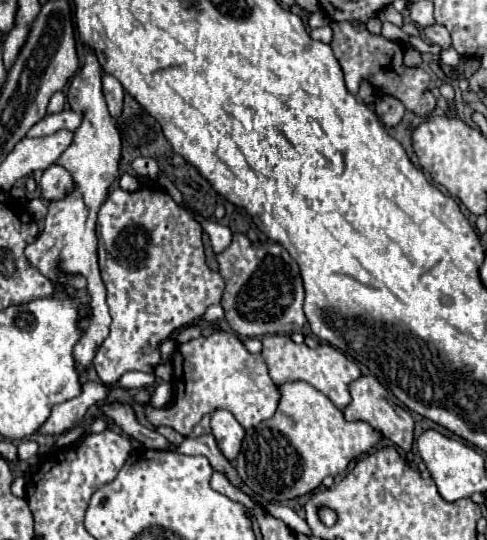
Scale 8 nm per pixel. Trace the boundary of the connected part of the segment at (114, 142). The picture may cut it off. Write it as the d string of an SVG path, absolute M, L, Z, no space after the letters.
M89 50L85 56L83 68L71 78L67 100L69 100L71 110L79 112L83 116L83 120L81 120L81 126L73 134L73 142L59 156L57 164L63 166L71 174L75 188L73 188L73 192L69 192L61 200L49 202L49 212L45 218L43 232L39 234L39 238L35 242L31 242L25 248L27 262L31 266L35 266L49 280L57 278L57 268L55 268L57 262L65 272L81 274L87 278L87 290L91 294L91 304L89 304L89 308L81 310L81 314L85 316L85 320L81 320L81 324L79 324L83 330L83 336L75 346L75 362L77 362L79 370L85 370L91 366L95 350L107 338L109 324L111 324L109 308L105 302L107 290L105 290L105 284L101 280L101 272L99 272L99 264L97 264L95 226L97 226L97 212L99 212L101 204L107 200L109 186L119 176L117 166L121 160L121 136L119 136L119 130L115 126L115 120L111 118L111 114L107 110L105 98L103 98L101 72L103 70L95 58L95 52Z

